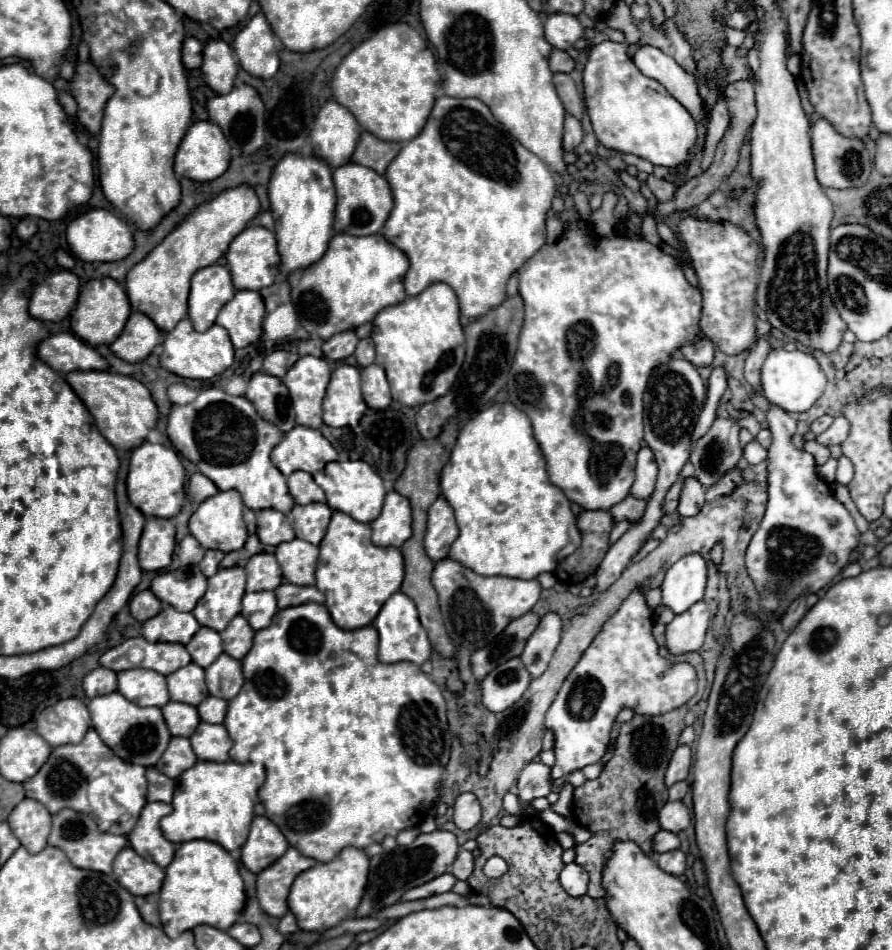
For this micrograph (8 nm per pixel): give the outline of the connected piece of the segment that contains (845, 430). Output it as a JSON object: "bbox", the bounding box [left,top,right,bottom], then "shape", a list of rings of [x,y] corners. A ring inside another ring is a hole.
{"bbox":[817,416,849,446],"shape":[[[837,416],[835,422],[823,434],[817,436],[817,442],[821,442],[823,446],[833,446],[845,442],[847,436],[849,436],[849,420],[845,416]]]}

